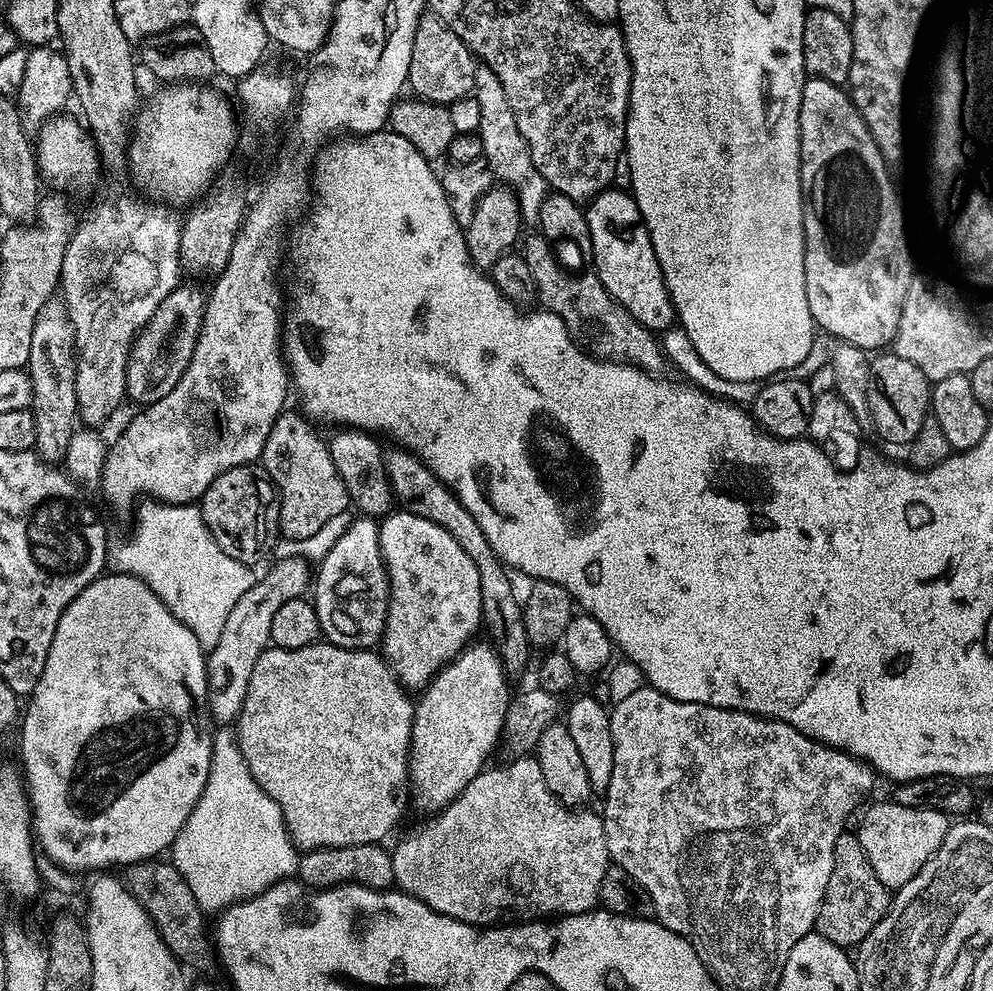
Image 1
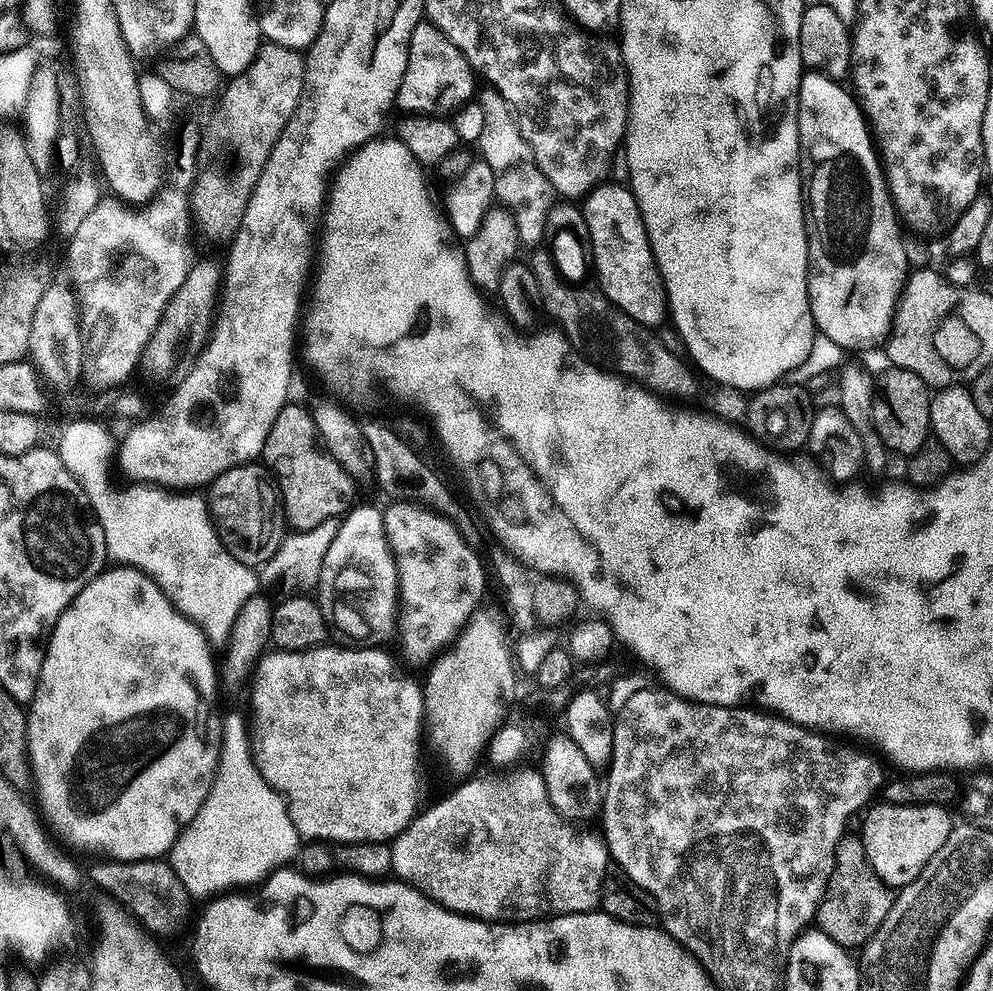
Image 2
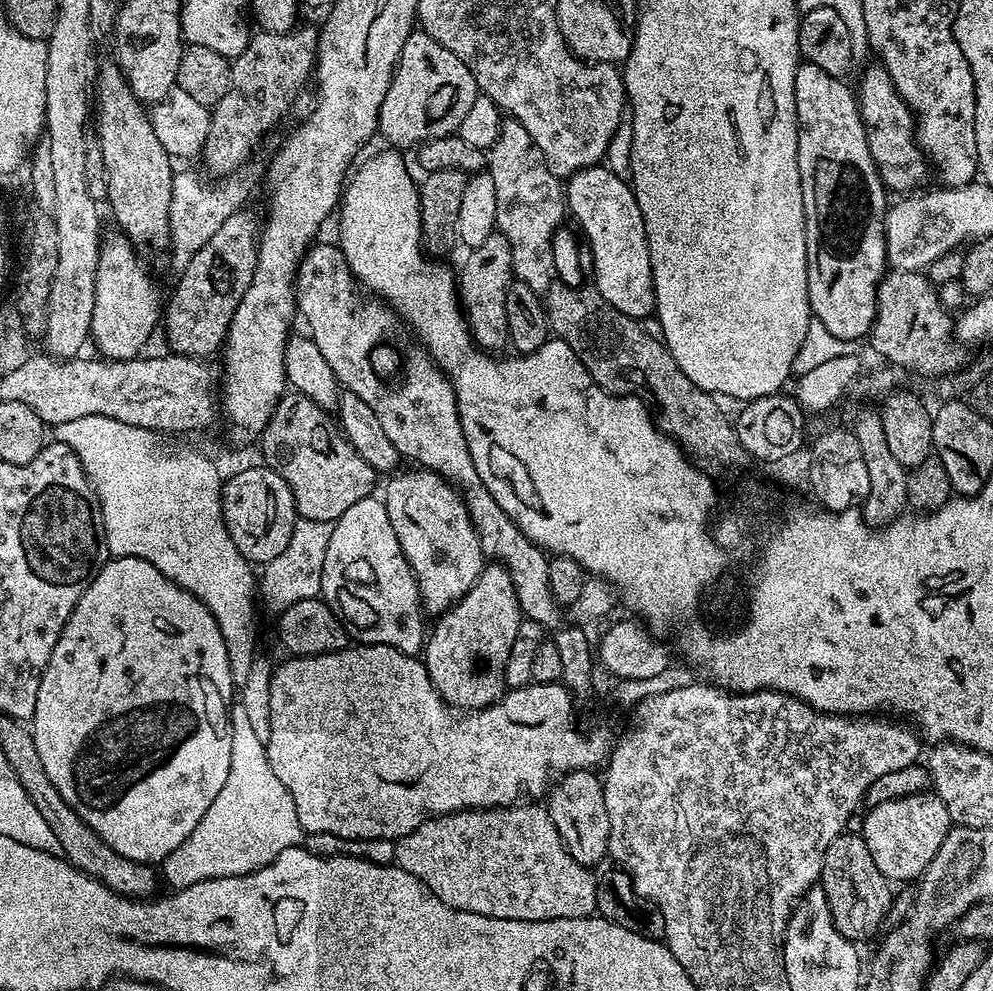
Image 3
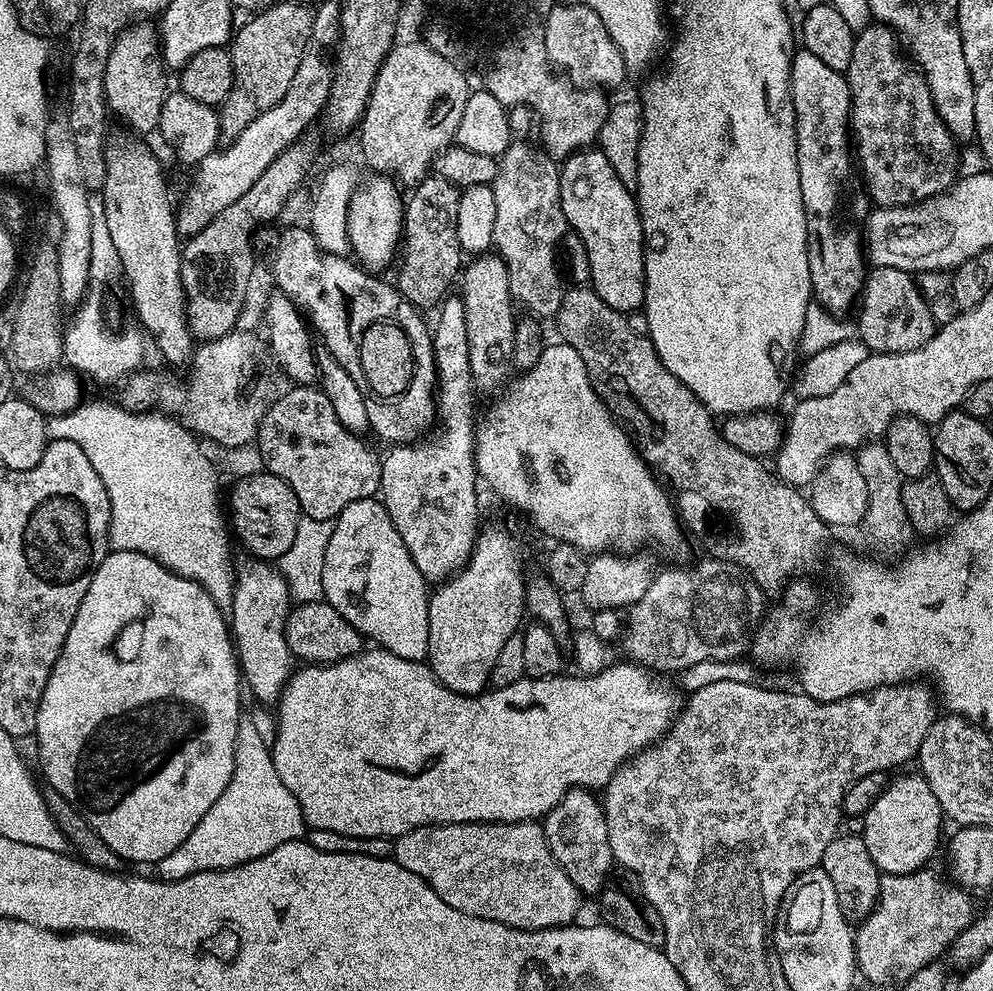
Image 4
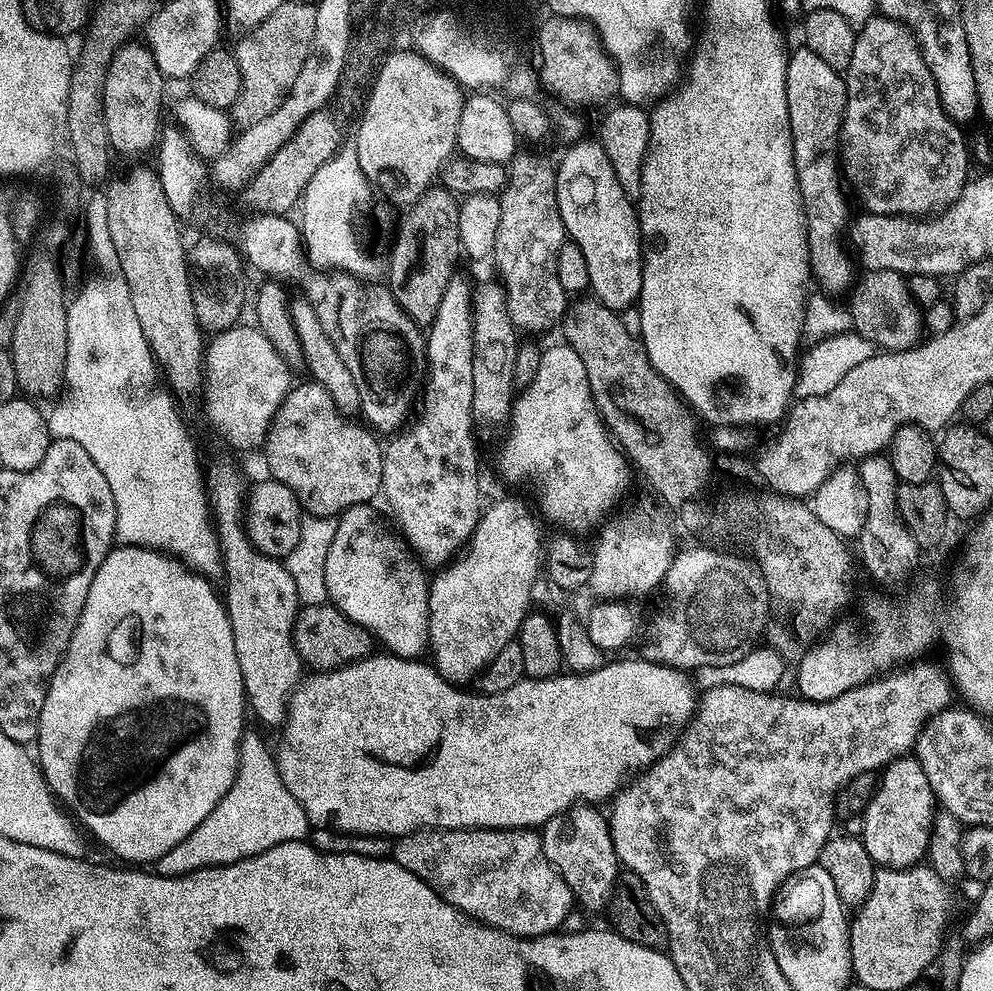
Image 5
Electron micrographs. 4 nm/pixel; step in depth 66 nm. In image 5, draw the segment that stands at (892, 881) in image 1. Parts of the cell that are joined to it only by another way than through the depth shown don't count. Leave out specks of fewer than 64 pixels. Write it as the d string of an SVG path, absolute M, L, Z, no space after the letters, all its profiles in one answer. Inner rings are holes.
M905 754L893 759L892 763L883 769L878 783L872 793L872 800L864 811L863 841L870 854L872 863L882 868L910 868L919 864L928 855L932 823L938 813L938 801L930 786L930 778L926 778L926 770L917 762L915 755Z

